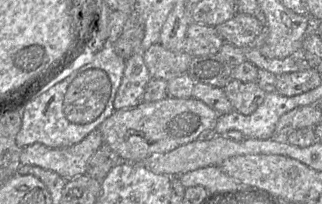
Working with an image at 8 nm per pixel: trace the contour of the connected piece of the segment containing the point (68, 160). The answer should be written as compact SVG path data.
M97 128L80 142L64 148L49 148L34 143L22 149L22 165L38 166L59 174L69 181L86 174L87 165L93 154L104 144L102 134Z

